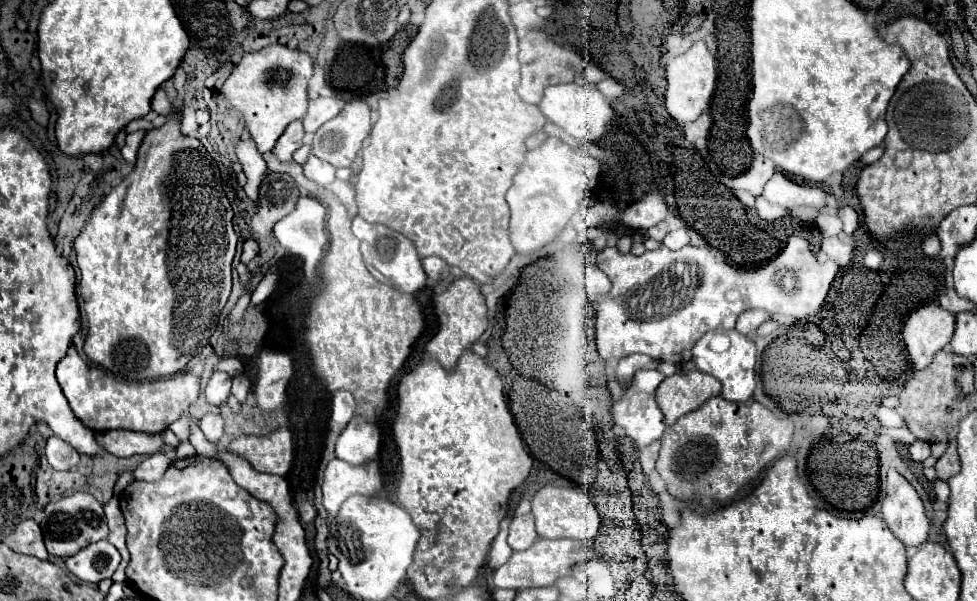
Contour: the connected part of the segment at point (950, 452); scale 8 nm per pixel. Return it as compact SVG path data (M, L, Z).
M956 439L949 443L947 452L937 460L935 470L937 470L937 478L939 478L939 480L949 480L951 476L955 476L955 474L961 470L961 462L959 462L959 454L957 454Z

